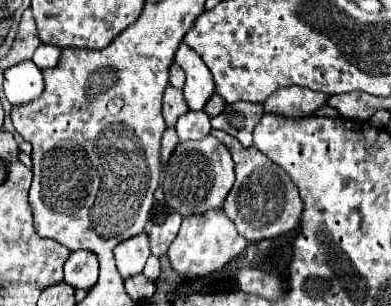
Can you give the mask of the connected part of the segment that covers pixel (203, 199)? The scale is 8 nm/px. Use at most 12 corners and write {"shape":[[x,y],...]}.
{"shape":[[206,135],[176,147],[166,203],[182,217],[220,209],[230,153]]}

